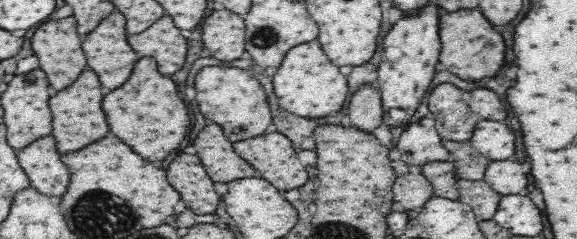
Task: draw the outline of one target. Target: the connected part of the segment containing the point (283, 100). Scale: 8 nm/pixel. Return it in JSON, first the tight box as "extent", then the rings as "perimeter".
{"extent":[273,40,347,118],"perimeter":[[[315,40],[295,46],[287,52],[283,64],[277,68],[277,74],[273,78],[273,88],[279,96],[279,104],[285,110],[305,118],[319,118],[337,112],[345,106],[347,100],[347,78],[339,72],[335,64],[325,58],[319,42]]]}

